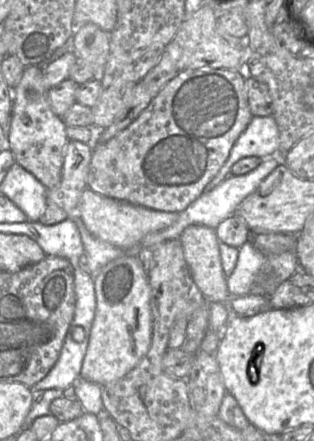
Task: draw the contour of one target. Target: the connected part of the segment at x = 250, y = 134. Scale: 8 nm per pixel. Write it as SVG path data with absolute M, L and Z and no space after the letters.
M253 116L243 133L236 140L230 154L216 176L205 186L203 193L209 192L231 174L232 166L244 157L256 156L264 160L271 159L274 151L279 149L279 131L275 119L270 116Z

